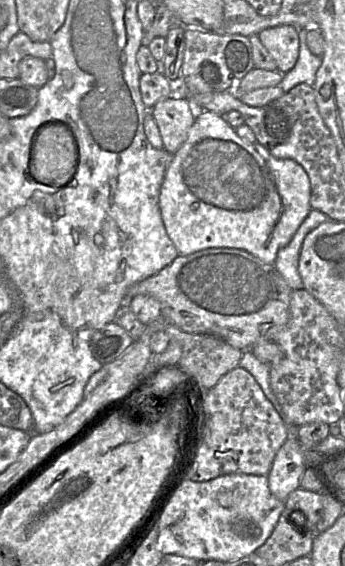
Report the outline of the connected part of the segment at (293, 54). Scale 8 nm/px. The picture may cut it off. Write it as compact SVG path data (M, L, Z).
M280 25L264 29L258 34L261 43L269 52L269 54L272 56L272 58L275 60L277 64L277 71L281 72L282 74L285 74L288 71L290 71L295 66L298 60L299 29L304 29L304 28L297 28L293 25Z

